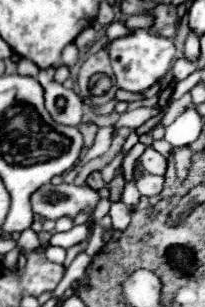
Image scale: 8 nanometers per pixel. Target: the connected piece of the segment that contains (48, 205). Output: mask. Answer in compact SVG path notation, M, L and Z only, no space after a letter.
M60 183L42 185L32 195L32 209L36 215L44 219L58 221L60 217L74 219L78 213L92 213L100 201L100 191L94 191L88 185L74 185L74 183Z

